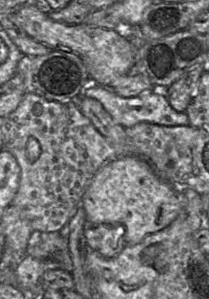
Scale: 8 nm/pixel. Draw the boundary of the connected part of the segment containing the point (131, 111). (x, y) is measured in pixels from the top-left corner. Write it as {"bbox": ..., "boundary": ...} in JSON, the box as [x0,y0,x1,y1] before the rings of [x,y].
{"bbox":[82,83,189,128],"boundary":[[[90,83],[82,95],[98,100],[113,120],[123,128],[147,122],[162,126],[189,126],[185,112],[175,111],[165,94],[145,91],[135,97],[121,97],[113,90]]]}

